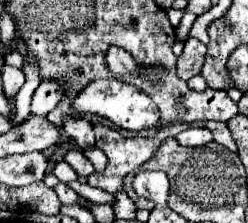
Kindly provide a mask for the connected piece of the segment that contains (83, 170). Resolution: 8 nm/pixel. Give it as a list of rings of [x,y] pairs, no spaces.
[[[70,150],[68,154],[66,154],[66,158],[64,158],[80,176],[90,176],[92,172],[94,172],[94,166],[92,166],[92,162],[80,152],[80,150]]]

